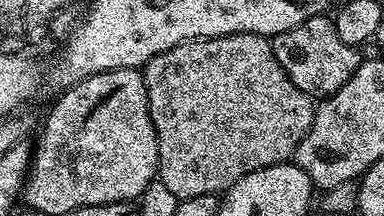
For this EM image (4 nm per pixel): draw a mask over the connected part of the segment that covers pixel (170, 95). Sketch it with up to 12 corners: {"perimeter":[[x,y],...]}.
{"perimeter":[[271,39],[183,42],[141,73],[179,199],[288,161],[316,103]]}

